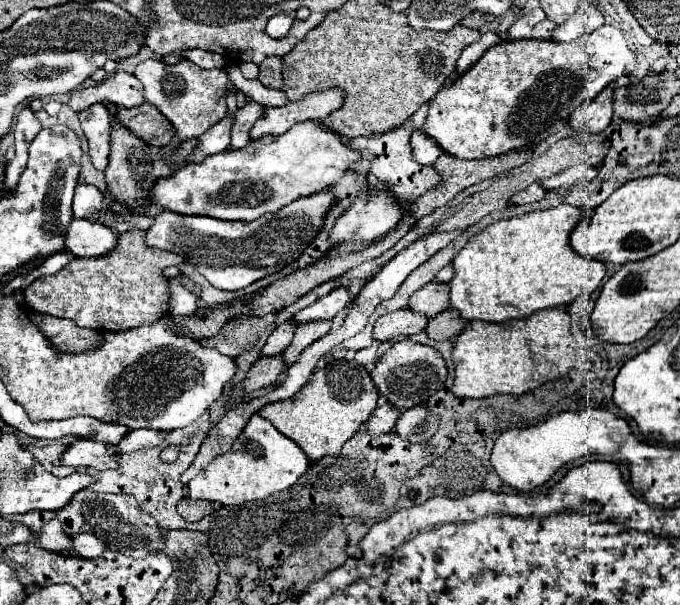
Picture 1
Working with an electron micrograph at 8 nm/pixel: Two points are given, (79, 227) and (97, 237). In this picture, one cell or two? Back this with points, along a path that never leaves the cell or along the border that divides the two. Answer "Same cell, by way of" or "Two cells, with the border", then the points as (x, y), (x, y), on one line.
Same cell, by way of (88, 234)

